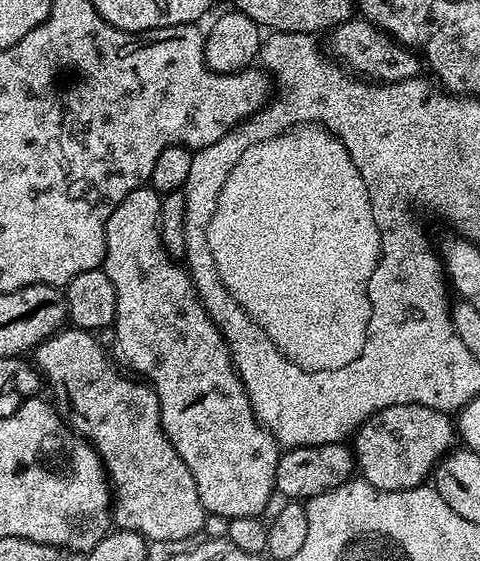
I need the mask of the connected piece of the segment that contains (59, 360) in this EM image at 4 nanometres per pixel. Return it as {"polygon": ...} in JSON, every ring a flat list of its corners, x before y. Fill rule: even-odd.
{"polygon":[[75,326,65,327,42,341,34,349,35,367,41,377,57,384,64,391,72,412,76,415,75,431,87,440,104,461,112,490,112,519,119,531,142,534,145,540,161,545,205,531,206,513,198,498,198,486,194,486,194,474,182,462,178,450,166,438,160,421,160,403,156,391,139,379,127,380,114,365,108,361,105,345,93,333]]}

